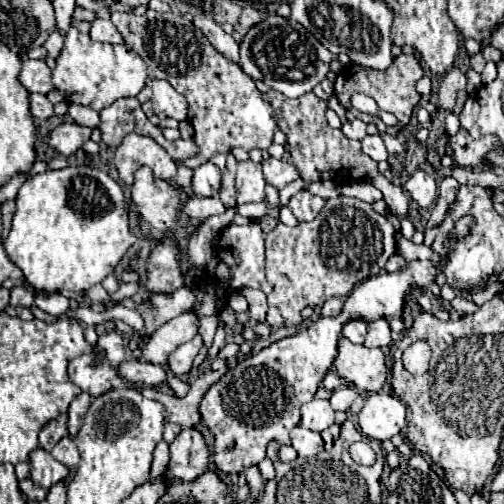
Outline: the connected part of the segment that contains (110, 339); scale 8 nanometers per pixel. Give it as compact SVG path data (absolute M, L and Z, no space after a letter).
M116 331L100 336L98 338L98 346L106 350L106 356L108 356L110 364L114 368L118 367L127 358L126 350L124 350L124 340Z

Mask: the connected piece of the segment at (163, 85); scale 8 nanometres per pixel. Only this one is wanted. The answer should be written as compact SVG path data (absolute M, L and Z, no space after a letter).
M150 80L148 86L152 88L152 108L158 118L186 120L188 104L182 94L178 94L166 80Z

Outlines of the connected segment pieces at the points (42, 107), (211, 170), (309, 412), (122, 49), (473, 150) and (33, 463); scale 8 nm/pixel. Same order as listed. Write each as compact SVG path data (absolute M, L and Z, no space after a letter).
M30 94L30 112L34 118L46 120L54 114L54 104L44 94Z
M204 162L194 170L192 190L196 196L218 196L220 170L212 162Z
M314 398L308 404L304 404L300 424L308 430L314 430L314 432L322 432L328 426L332 426L334 424L334 410L332 410L330 402Z
M72 26L66 36L62 54L56 60L56 68L52 70L52 80L70 104L102 110L120 98L138 96L138 92L146 86L148 74L144 60L126 44L94 42L88 34L80 34Z
M460 130L456 136L452 136L452 148L454 148L454 162L462 168L474 170L478 166L486 166L484 154L488 150L498 148L498 140L494 136L482 136L474 140L466 130Z
M36 448L30 452L30 478L40 488L50 488L62 480L66 480L70 470L52 458L44 448Z

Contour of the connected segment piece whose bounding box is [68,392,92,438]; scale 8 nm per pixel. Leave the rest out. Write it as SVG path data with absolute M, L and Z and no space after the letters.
M82 392L80 396L76 396L72 400L72 404L68 408L68 430L70 430L72 438L78 434L80 426L82 426L82 420L84 420L84 414L90 408L90 402L92 402L92 398L86 392Z

